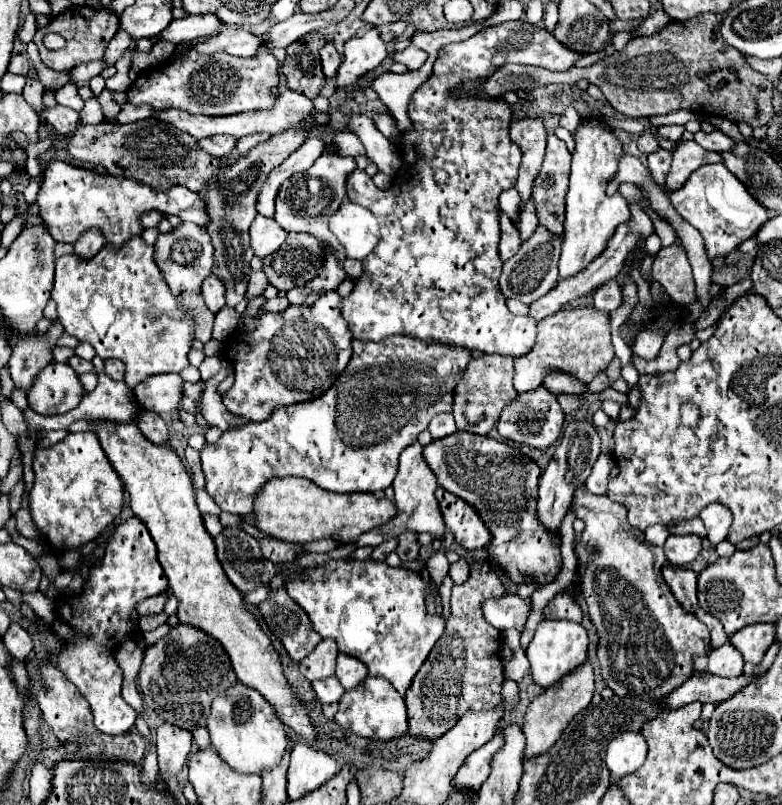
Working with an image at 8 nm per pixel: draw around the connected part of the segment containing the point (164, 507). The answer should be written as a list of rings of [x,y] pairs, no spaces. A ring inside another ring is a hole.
[[[89,420],[89,424],[93,426],[93,432],[97,434],[111,466],[125,482],[125,490],[131,496],[133,514],[147,526],[153,542],[157,544],[159,562],[169,578],[169,590],[179,600],[177,616],[181,624],[197,626],[223,642],[239,682],[263,694],[263,698],[277,710],[279,718],[289,728],[311,740],[317,730],[311,724],[301,700],[289,688],[281,670],[279,654],[271,646],[269,636],[261,630],[255,616],[245,610],[239,590],[235,590],[223,574],[223,568],[215,556],[213,538],[205,530],[201,512],[195,504],[191,478],[175,448],[169,442],[153,444],[141,434],[135,422],[127,422],[127,426],[107,426],[107,422]]]

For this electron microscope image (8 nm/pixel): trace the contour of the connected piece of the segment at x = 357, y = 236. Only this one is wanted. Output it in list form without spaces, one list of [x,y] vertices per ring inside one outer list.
[[[345,200],[329,218],[329,230],[345,248],[347,258],[355,260],[363,260],[379,242],[379,226],[375,216],[349,200]]]

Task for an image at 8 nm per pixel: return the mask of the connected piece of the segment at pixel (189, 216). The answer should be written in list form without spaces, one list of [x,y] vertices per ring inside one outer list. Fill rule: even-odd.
[[[61,160],[47,164],[45,182],[37,194],[39,216],[43,218],[49,234],[55,242],[73,244],[87,230],[99,230],[105,236],[105,244],[113,250],[119,250],[123,242],[129,242],[135,236],[143,234],[141,216],[151,210],[161,210],[163,214],[175,214],[183,222],[193,222],[199,226],[207,224],[205,204],[197,192],[191,192],[183,186],[171,186],[167,192],[155,190],[143,182],[129,178],[115,178],[111,174],[99,174],[89,168],[73,166]]]

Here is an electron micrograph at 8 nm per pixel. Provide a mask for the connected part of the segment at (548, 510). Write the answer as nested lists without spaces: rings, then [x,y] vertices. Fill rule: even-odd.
[[[571,422],[567,424],[563,438],[547,466],[547,470],[543,472],[543,476],[539,478],[539,492],[537,492],[537,518],[541,522],[541,526],[545,526],[547,532],[551,534],[559,534],[559,526],[561,520],[565,518],[565,514],[569,512],[569,504],[573,498],[573,492],[579,484],[583,484],[599,456],[599,436],[595,432],[595,426],[591,422]]]

